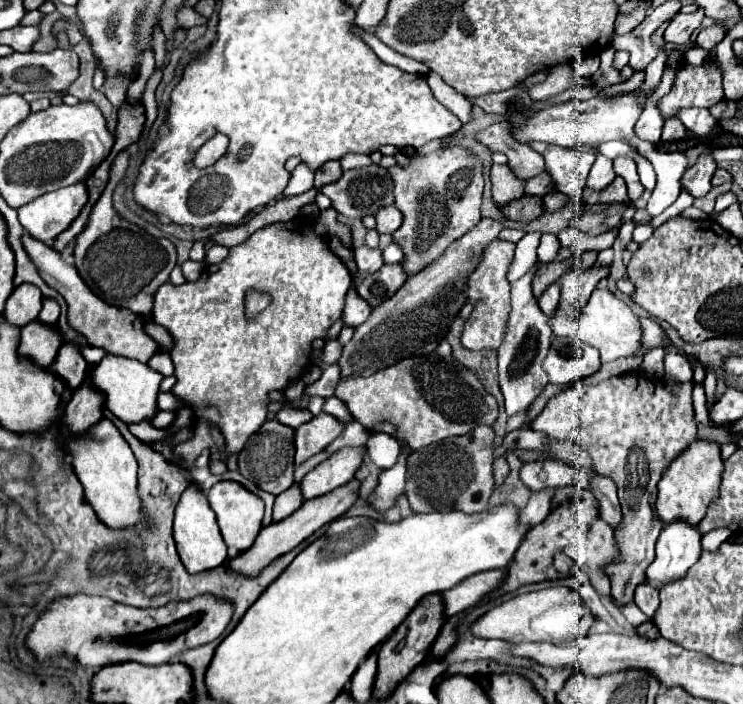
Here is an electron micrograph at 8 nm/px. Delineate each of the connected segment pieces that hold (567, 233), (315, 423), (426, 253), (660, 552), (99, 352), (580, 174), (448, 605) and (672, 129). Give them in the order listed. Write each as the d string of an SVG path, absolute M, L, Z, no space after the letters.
M619 226L599 234L599 236L589 236L577 228L565 228L559 232L559 242L563 248L573 248L575 252L585 252L585 250L605 250L605 248L611 248L615 238L617 238L617 232L619 232Z
M321 412L311 422L301 424L295 432L295 462L301 464L313 454L325 450L343 430L347 422Z
M463 146L415 154L407 166L395 164L387 170L395 182L395 206L403 212L403 224L393 234L393 240L405 252L403 268L407 274L423 270L429 262L439 258L453 240L469 232L481 220L483 170L483 162Z
M675 520L665 526L657 540L657 558L645 572L647 580L661 588L663 582L681 578L701 554L701 536L697 524L685 520Z
M86 347L81 350L83 357L89 365L95 365L107 354L107 352L97 347Z
M549 144L543 158L547 172L555 180L555 188L571 198L569 206L573 208L585 206L583 190L595 156L581 150L569 150L557 144Z
M489 570L489 572L469 576L457 586L453 586L451 590L445 590L443 592L445 616L447 618L455 616L467 610L469 606L481 602L481 598L495 592L505 582L505 576L507 576L507 570Z
M676 117L664 121L661 140L675 142L686 139L687 128Z

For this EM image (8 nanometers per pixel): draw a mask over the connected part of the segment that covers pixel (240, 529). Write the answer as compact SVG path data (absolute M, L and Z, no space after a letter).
M223 480L223 482L217 482L209 494L209 504L213 508L213 512L217 514L217 522L219 522L219 528L221 532L225 534L225 544L229 548L229 552L243 552L243 550L249 550L261 530L261 520L263 520L263 510L265 510L265 504L263 500L249 492L245 486L241 486L239 482L231 482L231 480Z

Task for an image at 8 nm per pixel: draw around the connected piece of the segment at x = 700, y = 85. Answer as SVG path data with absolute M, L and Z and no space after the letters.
M707 60L701 66L681 64L671 92L659 102L661 116L675 116L679 108L701 106L709 108L723 100L723 86L721 86L721 70L719 64Z

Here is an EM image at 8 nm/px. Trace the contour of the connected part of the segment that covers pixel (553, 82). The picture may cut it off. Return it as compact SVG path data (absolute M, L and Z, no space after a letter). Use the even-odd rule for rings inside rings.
M561 64L549 72L549 76L543 84L529 88L529 96L533 100L547 100L561 92L567 92L573 86L583 86L583 84L591 84L591 82L593 82L593 78L577 78L571 64Z

